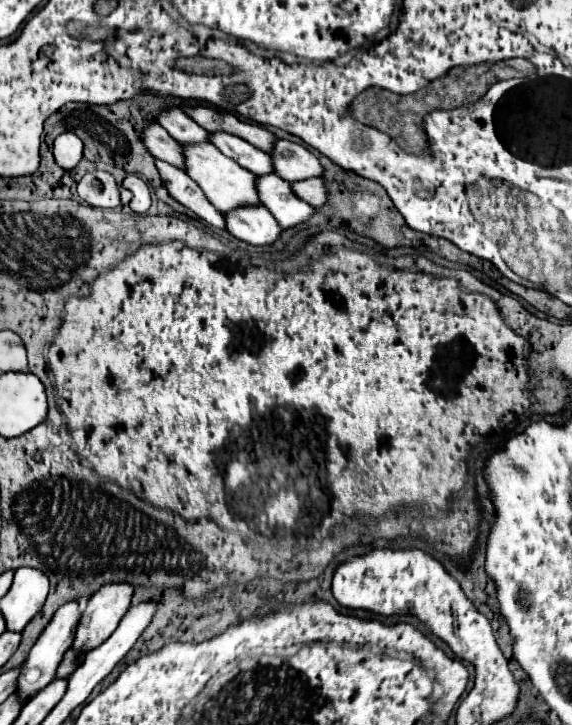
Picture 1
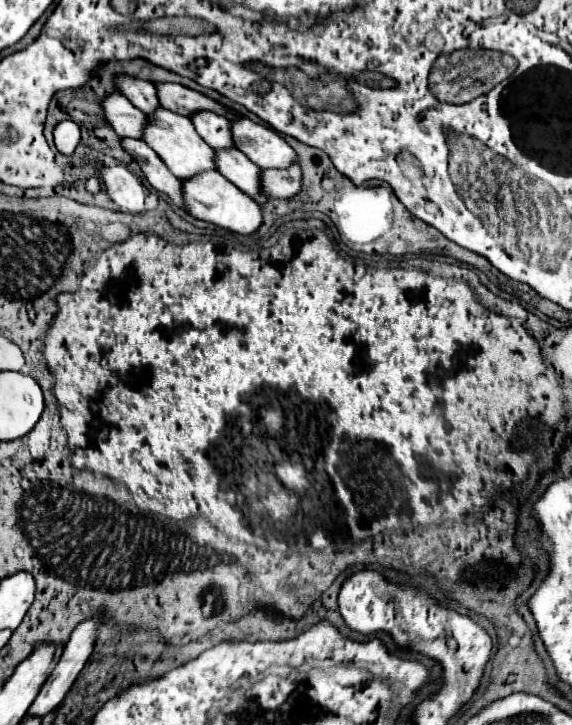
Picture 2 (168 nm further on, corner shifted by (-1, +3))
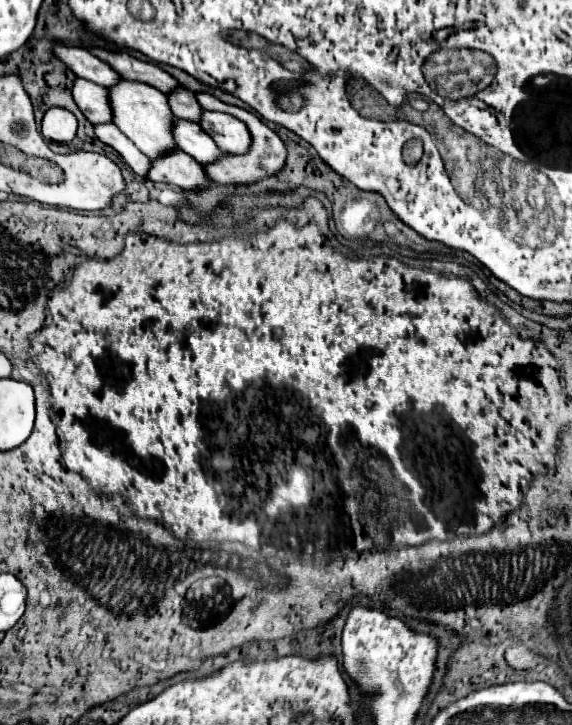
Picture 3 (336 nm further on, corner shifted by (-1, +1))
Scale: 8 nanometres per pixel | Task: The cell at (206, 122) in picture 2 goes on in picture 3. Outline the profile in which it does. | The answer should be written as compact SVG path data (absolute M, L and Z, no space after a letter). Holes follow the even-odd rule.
M178 88L176 92L172 92L168 96L170 100L170 108L174 112L174 116L182 118L182 120L192 120L194 124L198 124L198 116L202 116L204 108L198 104L196 94L186 90L186 88Z

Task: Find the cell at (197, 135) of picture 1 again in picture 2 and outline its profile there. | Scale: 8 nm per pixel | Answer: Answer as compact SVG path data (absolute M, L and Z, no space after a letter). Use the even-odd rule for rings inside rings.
M116 74L114 84L116 84L118 92L122 92L144 114L152 114L154 106L158 106L158 98L156 98L156 90L154 90L152 82L140 80L140 78L134 78L128 74Z

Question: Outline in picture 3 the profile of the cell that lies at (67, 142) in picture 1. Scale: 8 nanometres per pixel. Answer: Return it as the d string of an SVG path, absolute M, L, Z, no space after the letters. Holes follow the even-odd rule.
M50 108L42 120L42 136L56 144L70 144L76 136L78 122L72 112L64 108Z

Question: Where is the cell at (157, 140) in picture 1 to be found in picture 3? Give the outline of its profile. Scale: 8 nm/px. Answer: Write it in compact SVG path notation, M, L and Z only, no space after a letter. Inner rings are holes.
M78 78L72 86L72 94L84 116L92 124L110 124L110 100L108 100L108 88L102 88L94 82L88 82L84 78Z

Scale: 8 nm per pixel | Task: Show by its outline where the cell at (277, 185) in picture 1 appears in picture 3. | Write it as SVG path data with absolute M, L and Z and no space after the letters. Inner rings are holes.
M174 120L174 138L178 140L178 148L190 154L200 164L212 164L218 160L218 156L224 156L224 152L198 128L198 124L192 124L188 120Z

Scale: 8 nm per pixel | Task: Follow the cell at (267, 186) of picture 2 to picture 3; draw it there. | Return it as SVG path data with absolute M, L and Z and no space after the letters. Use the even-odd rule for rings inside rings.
M196 94L198 102L202 104L204 110L212 110L212 112L226 112L238 120L242 120L248 128L250 128L250 134L252 134L252 148L248 154L242 154L242 156L232 156L232 154L226 154L220 162L216 164L208 164L204 166L204 170L208 172L208 176L222 184L222 186L250 186L254 182L260 182L260 180L266 180L270 176L278 176L278 172L282 170L282 166L286 164L286 148L284 148L284 142L278 138L278 134L274 134L256 114L244 110L244 108L238 108L238 106L230 106L230 104L224 104L220 102L218 98L214 98L212 94Z

